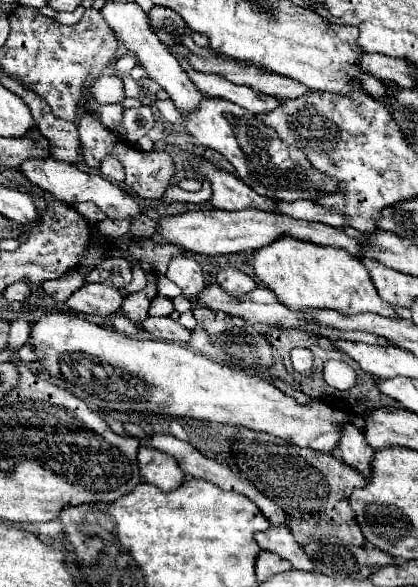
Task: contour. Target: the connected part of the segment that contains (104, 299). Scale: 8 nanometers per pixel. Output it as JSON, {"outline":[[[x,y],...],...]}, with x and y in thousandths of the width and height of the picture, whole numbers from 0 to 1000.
{"outline":[[[215,482],[191,489],[182,499],[172,499],[167,509],[158,513],[158,523],[182,533],[258,540],[287,530],[292,513],[297,513],[297,503],[287,492],[249,486],[249,482]]]}

